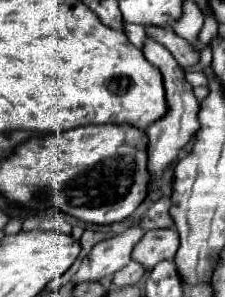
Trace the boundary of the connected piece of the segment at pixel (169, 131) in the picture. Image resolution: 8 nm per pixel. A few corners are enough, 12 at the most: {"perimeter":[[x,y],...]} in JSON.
{"perimeter":[[147,38],[143,56],[161,70],[165,116],[147,126],[153,178],[195,136],[199,102],[183,68]]}

